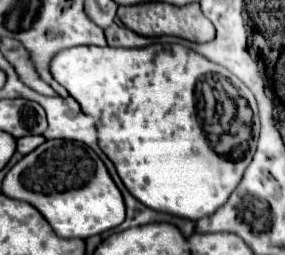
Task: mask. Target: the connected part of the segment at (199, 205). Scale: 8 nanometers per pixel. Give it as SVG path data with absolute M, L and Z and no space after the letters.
M155 43L145 49L69 47L59 51L51 59L49 71L53 79L63 85L69 95L81 105L83 113L91 115L97 121L101 151L113 161L127 191L149 209L189 221L199 221L223 207L229 195L241 183L243 173L255 153L255 133L251 133L255 121L249 121L249 149L245 157L229 161L211 149L197 117L197 85L211 83L213 77L225 75L223 67L203 59L183 45L171 45L169 51L161 43Z

